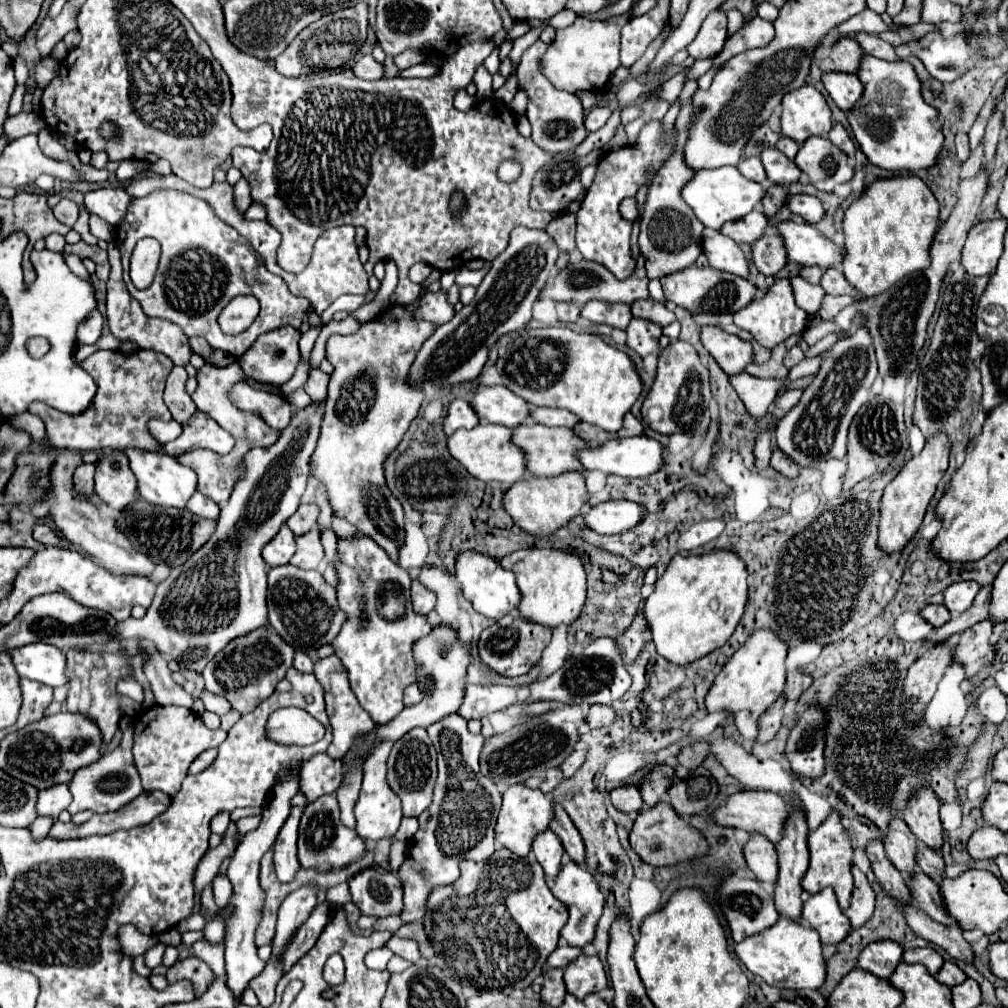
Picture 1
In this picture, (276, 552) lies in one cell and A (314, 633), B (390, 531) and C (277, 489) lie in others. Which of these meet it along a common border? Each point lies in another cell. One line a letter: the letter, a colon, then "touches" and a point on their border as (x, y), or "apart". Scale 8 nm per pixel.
A: touches (279, 565)
B: apart
C: touches (265, 545)

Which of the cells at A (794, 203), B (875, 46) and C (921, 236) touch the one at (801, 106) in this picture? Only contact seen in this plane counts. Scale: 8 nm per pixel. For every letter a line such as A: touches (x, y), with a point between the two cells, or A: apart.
A: apart
B: apart
C: apart

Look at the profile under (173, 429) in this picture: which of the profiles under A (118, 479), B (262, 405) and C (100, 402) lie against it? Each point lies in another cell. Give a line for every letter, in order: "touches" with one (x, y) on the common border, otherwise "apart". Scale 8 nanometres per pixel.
A: apart
B: apart
C: touches (149, 431)

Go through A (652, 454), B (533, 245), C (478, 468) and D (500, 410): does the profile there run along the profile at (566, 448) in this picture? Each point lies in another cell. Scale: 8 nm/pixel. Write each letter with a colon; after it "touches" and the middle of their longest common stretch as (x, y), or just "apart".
A: touches (579, 459)
B: apart
C: touches (519, 448)
D: touches (521, 424)

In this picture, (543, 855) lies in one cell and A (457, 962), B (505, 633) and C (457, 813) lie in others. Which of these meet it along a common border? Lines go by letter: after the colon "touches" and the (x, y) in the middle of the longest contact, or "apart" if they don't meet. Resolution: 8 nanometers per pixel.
A: touches (540, 867)
B: apart
C: apart

